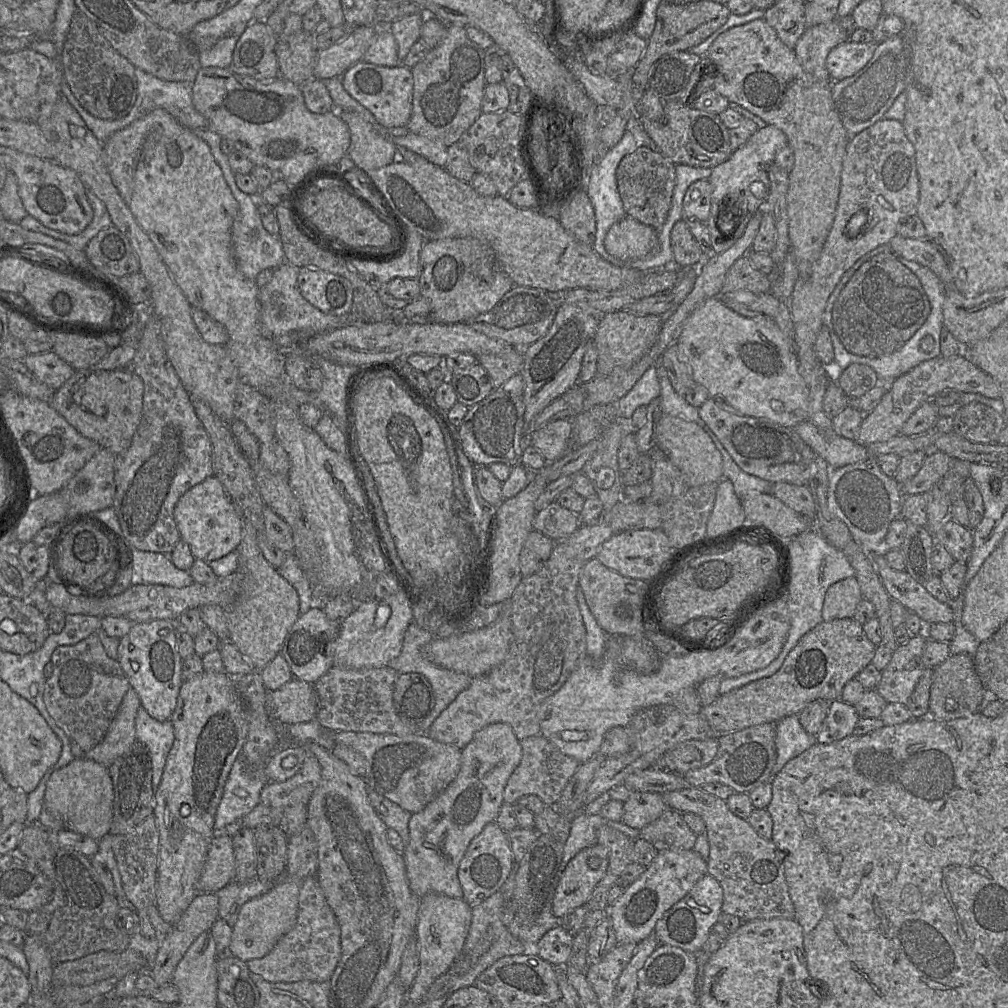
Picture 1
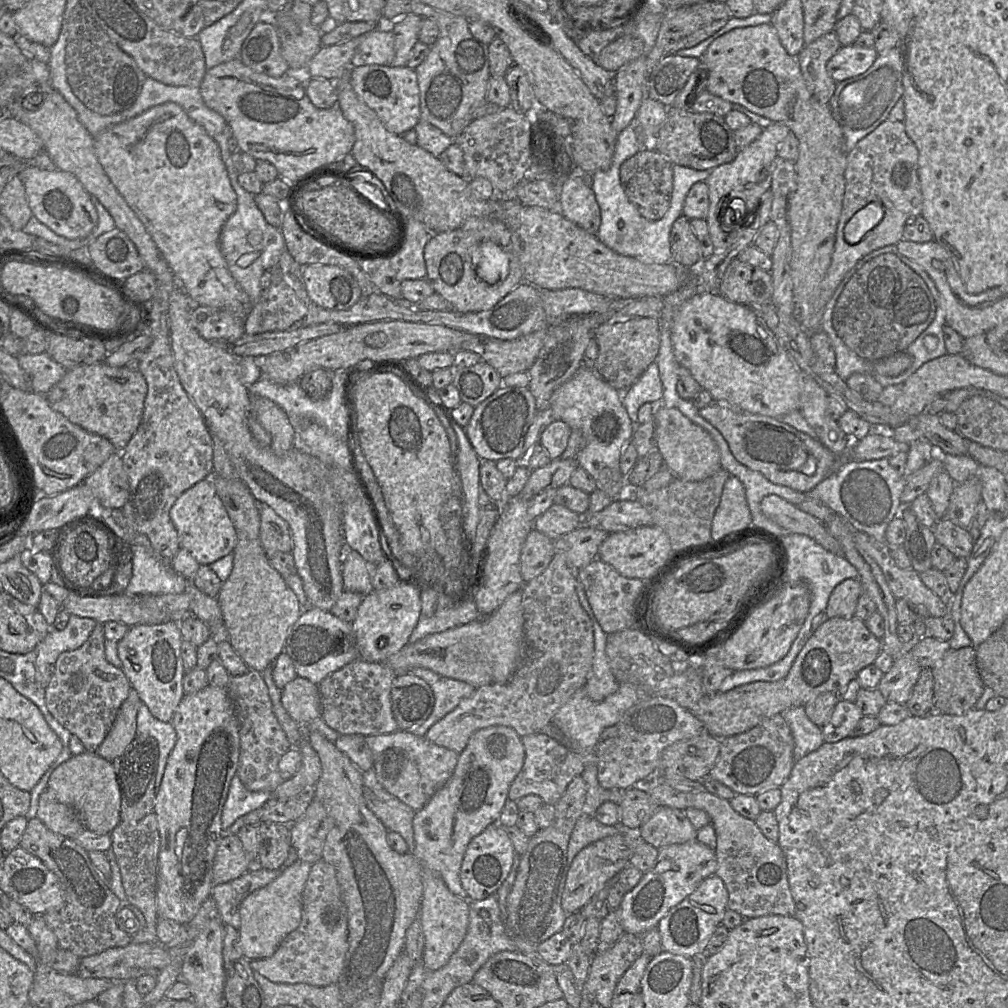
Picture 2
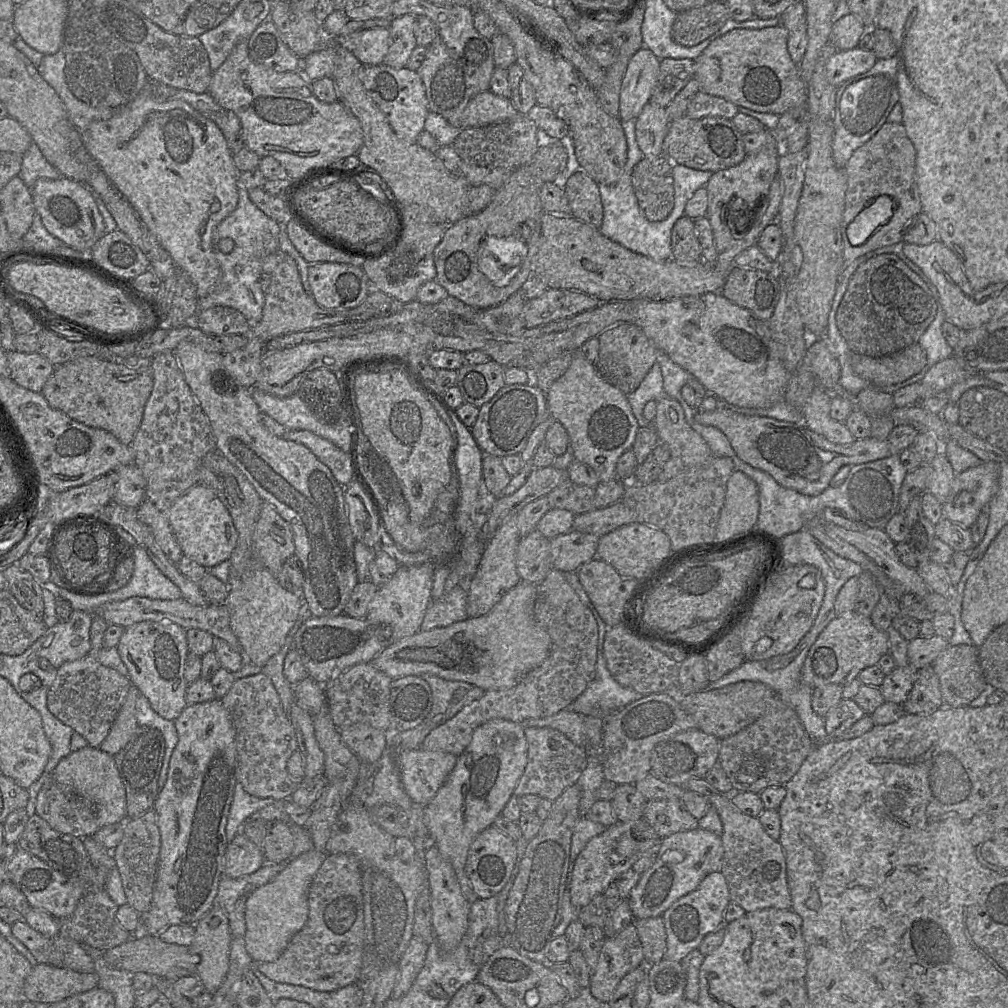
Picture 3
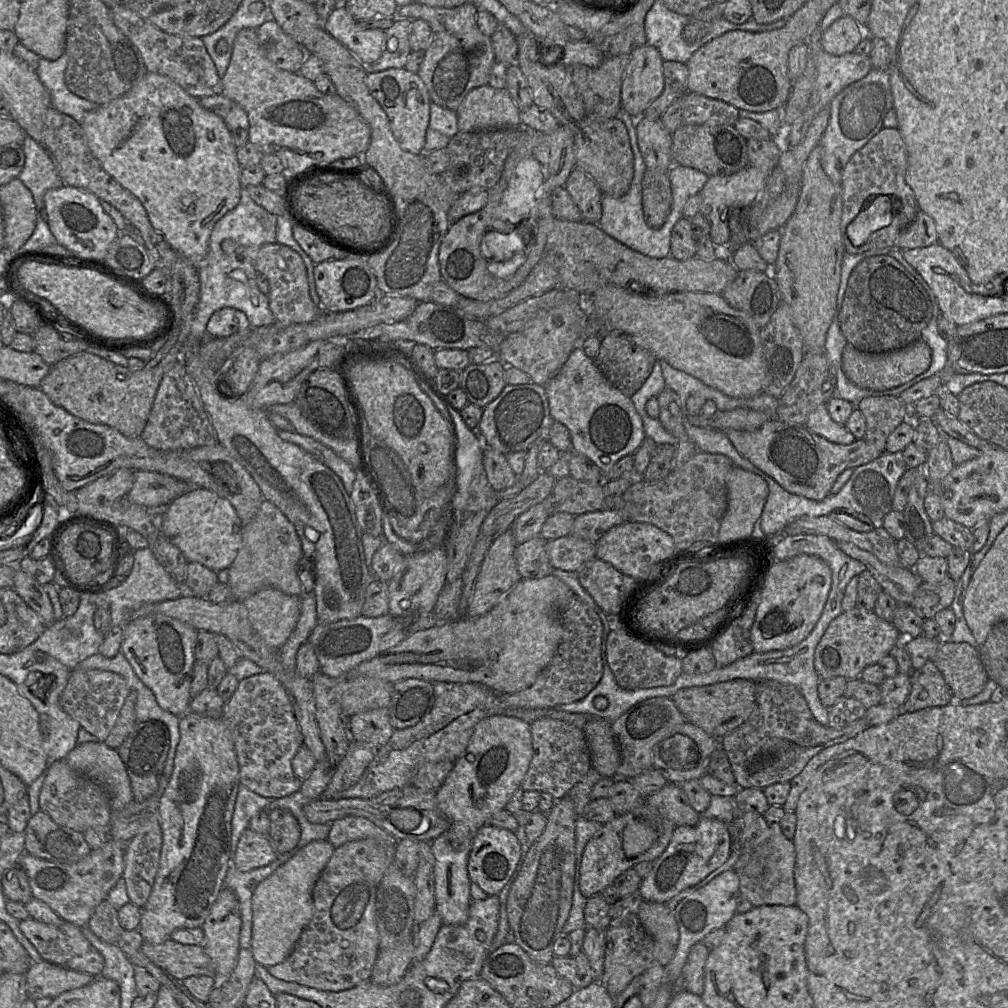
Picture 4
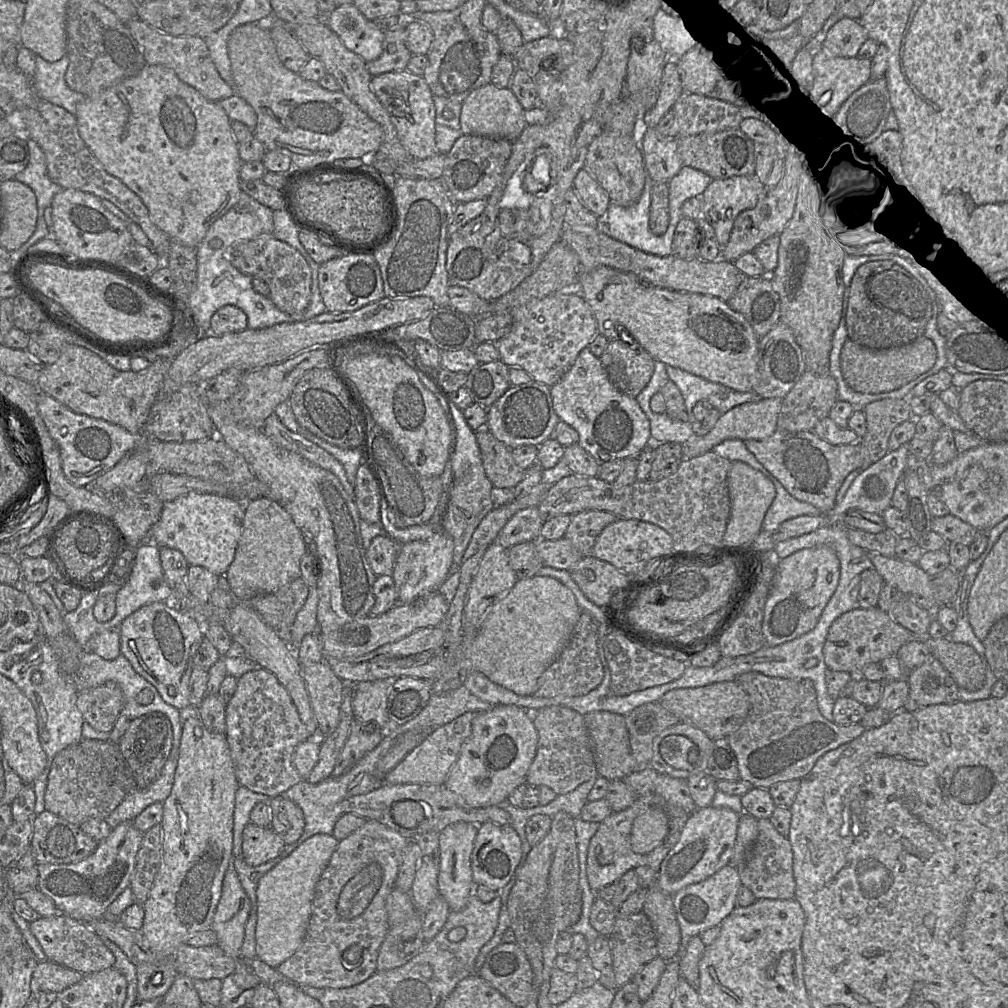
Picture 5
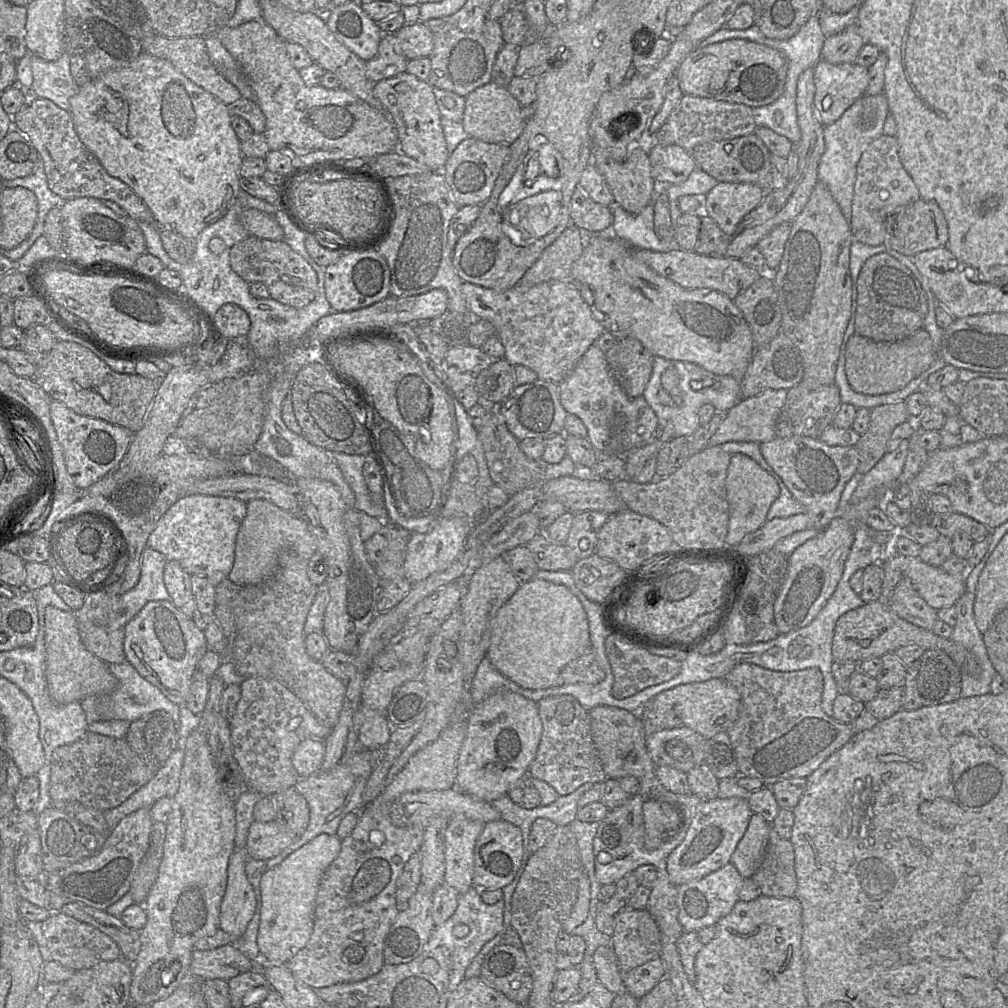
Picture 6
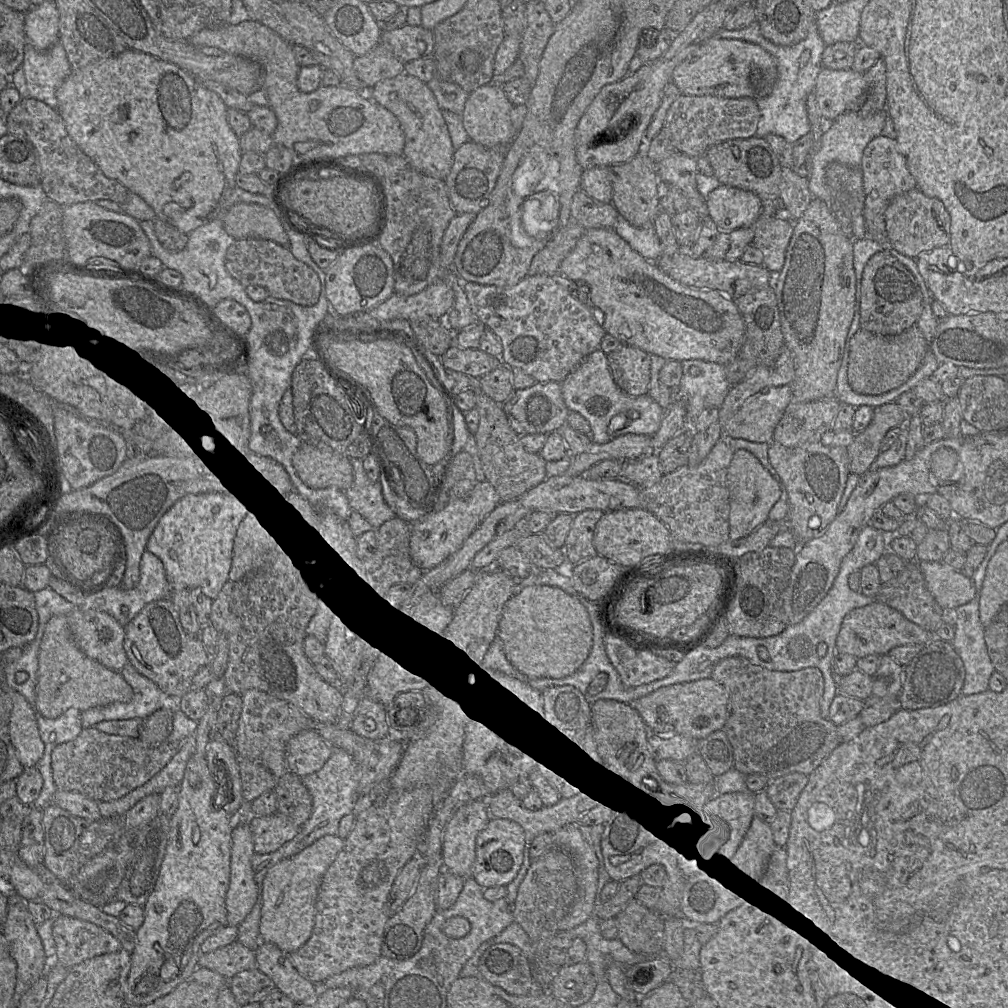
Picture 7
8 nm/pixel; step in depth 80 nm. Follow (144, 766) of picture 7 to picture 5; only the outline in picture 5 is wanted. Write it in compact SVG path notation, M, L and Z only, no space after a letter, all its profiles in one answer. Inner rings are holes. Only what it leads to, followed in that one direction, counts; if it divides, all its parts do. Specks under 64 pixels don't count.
M82 739L55 755L47 777L45 810L79 826L91 818L106 820L134 788L134 778L118 744Z

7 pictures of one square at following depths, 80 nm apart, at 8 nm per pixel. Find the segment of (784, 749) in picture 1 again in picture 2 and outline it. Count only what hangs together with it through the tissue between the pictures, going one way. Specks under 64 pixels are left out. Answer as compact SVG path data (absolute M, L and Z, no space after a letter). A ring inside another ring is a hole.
M804 706L789 708L781 715L787 722L794 739L795 762L824 743L822 729L807 717Z

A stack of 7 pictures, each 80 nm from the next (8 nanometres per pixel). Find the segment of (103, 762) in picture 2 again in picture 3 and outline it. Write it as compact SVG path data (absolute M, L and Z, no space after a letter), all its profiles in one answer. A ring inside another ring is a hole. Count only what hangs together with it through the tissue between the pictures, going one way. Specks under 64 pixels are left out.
M86 746L72 751L52 772L52 777L64 792L81 797L92 804L100 827L120 823L127 819L126 791L114 756L100 748Z

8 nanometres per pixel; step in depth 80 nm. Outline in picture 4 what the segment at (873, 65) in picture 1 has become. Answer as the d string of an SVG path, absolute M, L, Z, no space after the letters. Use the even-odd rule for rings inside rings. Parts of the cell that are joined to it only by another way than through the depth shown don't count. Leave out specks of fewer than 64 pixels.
M874 69L862 79L848 85L831 101L828 126L822 136L822 167L830 180L842 184L842 173L853 154L884 128L884 119L893 108L890 75Z

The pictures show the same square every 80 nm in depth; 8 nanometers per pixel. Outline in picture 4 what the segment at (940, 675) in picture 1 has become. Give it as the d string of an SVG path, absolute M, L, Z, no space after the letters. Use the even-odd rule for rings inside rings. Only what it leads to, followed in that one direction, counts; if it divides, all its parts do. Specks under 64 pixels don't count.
M941 639L933 662L950 687L954 701L976 696L987 684L988 676L979 649L966 642Z

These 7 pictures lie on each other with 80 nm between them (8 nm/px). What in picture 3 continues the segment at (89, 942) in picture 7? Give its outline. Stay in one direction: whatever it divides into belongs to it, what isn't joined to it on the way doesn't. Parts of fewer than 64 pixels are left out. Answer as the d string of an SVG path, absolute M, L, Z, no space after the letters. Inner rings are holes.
M23 919L11 925L12 934L31 952L38 964L66 968L78 973L95 972L95 961L85 947L71 939L57 935L45 937Z

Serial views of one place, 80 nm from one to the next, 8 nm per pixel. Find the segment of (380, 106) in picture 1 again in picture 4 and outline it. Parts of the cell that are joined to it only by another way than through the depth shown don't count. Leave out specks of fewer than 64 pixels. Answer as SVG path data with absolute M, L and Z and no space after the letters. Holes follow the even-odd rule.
M391 68L367 73L365 83L372 97L386 113L400 147L415 155L425 154L424 145L429 128L431 99L419 75L405 68Z

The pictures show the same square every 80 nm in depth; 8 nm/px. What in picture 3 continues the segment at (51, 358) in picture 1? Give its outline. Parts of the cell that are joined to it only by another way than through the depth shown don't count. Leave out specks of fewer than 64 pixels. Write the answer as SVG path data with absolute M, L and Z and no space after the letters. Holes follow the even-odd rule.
M11 351L7 352L7 359L10 378L18 385L33 392L42 392L45 383L55 369L55 366L39 352Z

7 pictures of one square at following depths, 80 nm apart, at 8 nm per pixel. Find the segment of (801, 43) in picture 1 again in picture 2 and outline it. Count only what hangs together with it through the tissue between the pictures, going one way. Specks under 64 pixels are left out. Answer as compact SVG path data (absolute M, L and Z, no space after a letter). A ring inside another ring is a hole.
M831 31L806 44L797 55L806 85L823 104L829 104L836 87L836 82L827 71L827 62L840 48L836 33Z

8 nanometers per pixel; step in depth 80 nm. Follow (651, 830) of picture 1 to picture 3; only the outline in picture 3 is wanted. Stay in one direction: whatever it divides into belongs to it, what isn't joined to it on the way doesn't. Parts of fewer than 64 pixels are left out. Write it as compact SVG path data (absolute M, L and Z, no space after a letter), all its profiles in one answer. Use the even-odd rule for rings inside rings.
M679 799L648 800L643 818L660 839L699 827L698 820Z

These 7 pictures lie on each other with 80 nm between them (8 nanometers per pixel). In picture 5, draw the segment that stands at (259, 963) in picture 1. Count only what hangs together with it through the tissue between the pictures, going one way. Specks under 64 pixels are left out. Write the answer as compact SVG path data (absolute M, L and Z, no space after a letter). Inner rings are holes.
M366 820L363 826L340 841L316 884L312 913L303 943L276 969L298 986L315 988L348 988L372 976L377 971L380 947L390 929L386 900L395 887L403 851L411 841L376 820ZM352 946L362 948L362 960L358 966L343 959L344 951Z

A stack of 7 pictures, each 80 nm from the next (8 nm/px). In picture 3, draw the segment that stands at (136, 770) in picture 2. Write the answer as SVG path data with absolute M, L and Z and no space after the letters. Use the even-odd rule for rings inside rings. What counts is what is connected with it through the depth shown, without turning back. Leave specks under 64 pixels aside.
M137 726L128 744L114 756L116 766L126 791L127 819L137 819L154 809L155 800L160 792L158 778L165 753L162 733L153 727Z

